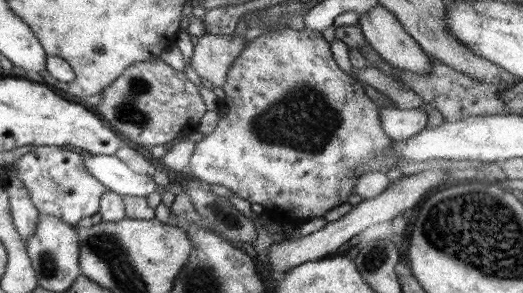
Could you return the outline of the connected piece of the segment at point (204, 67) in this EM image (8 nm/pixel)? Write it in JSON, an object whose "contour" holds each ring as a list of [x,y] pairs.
{"contour":[[[205,33],[193,45],[189,65],[199,78],[222,87],[226,73],[245,46],[242,41],[240,36],[233,33],[229,36]]]}

